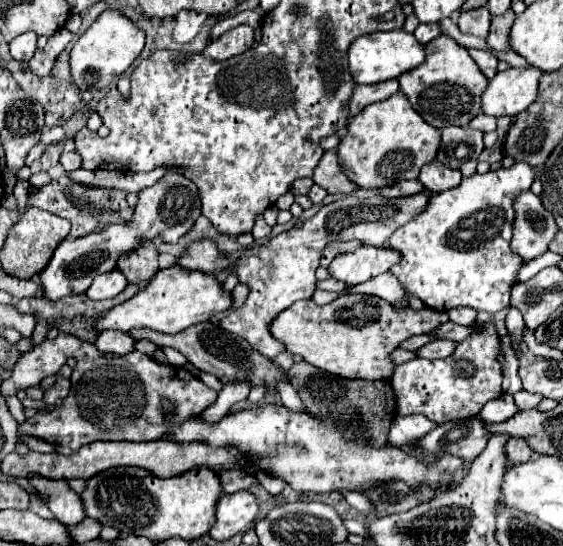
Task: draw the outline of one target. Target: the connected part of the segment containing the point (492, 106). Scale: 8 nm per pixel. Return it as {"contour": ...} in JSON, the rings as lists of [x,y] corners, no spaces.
{"contour":[[[509,68],[497,72],[489,80],[487,90],[481,96],[481,110],[487,116],[517,116],[537,98],[537,78],[541,76],[539,68]]]}

